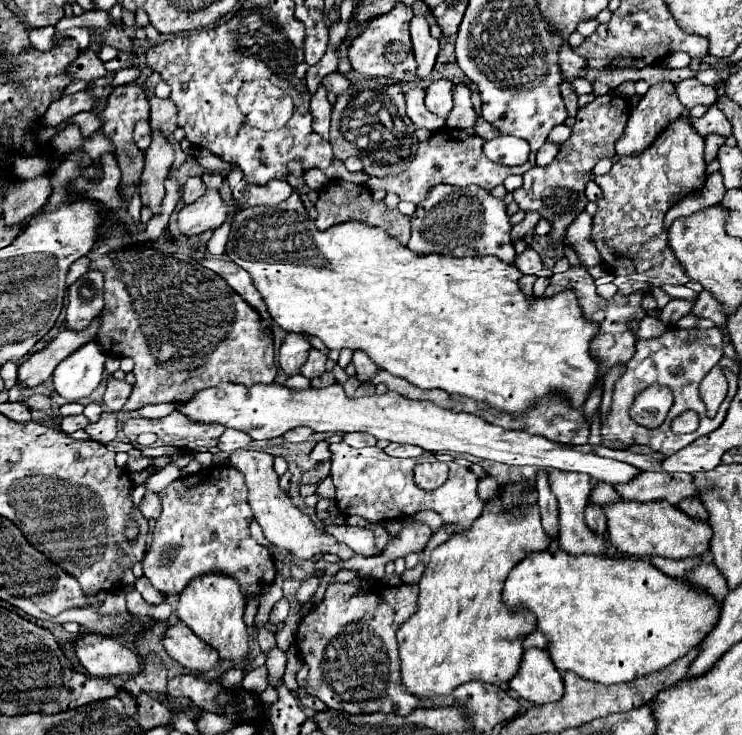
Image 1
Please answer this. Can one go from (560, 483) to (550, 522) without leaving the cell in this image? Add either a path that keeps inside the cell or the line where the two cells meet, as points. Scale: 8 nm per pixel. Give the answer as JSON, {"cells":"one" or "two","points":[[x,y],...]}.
{"cells":"two","points":[[546,470],[550,488],[552,494],[556,497],[559,510],[559,534],[555,541]]}

